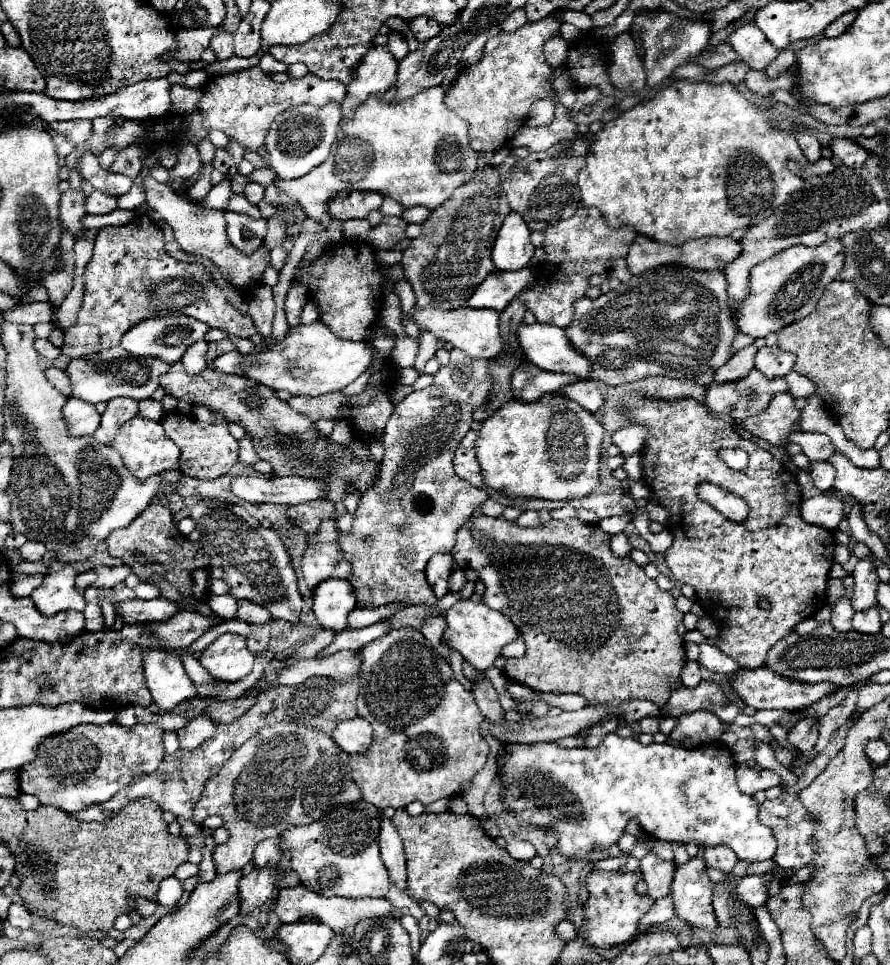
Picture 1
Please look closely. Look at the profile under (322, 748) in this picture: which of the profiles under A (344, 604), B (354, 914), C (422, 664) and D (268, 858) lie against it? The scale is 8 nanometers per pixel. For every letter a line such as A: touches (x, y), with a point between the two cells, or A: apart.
A: apart
B: apart
C: touches (352, 777)
D: touches (260, 841)

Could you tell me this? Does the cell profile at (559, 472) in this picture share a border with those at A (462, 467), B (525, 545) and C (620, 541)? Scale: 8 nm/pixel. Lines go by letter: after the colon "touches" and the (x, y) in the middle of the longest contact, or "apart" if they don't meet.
A: touches (478, 460)
B: apart
C: apart

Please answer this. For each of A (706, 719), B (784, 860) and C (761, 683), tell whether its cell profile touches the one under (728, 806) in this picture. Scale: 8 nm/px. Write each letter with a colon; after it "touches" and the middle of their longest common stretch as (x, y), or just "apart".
A: touches (706, 743)
B: touches (770, 830)
C: apart

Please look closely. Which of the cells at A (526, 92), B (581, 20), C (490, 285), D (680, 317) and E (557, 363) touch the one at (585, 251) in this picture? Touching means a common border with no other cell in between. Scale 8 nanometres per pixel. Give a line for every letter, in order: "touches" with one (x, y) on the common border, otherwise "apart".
A: apart
B: apart
C: touches (531, 284)
D: touches (573, 311)
E: touches (550, 324)

